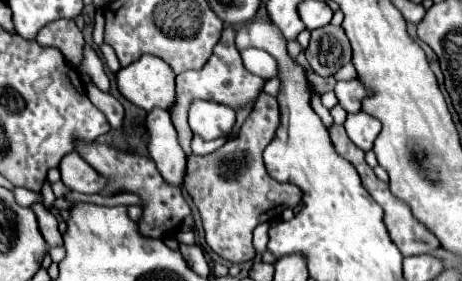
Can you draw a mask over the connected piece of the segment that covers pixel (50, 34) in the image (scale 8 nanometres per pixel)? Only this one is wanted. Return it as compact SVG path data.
M57 19L49 23L37 33L35 41L45 47L59 47L71 67L77 67L83 57L83 35L73 19Z

